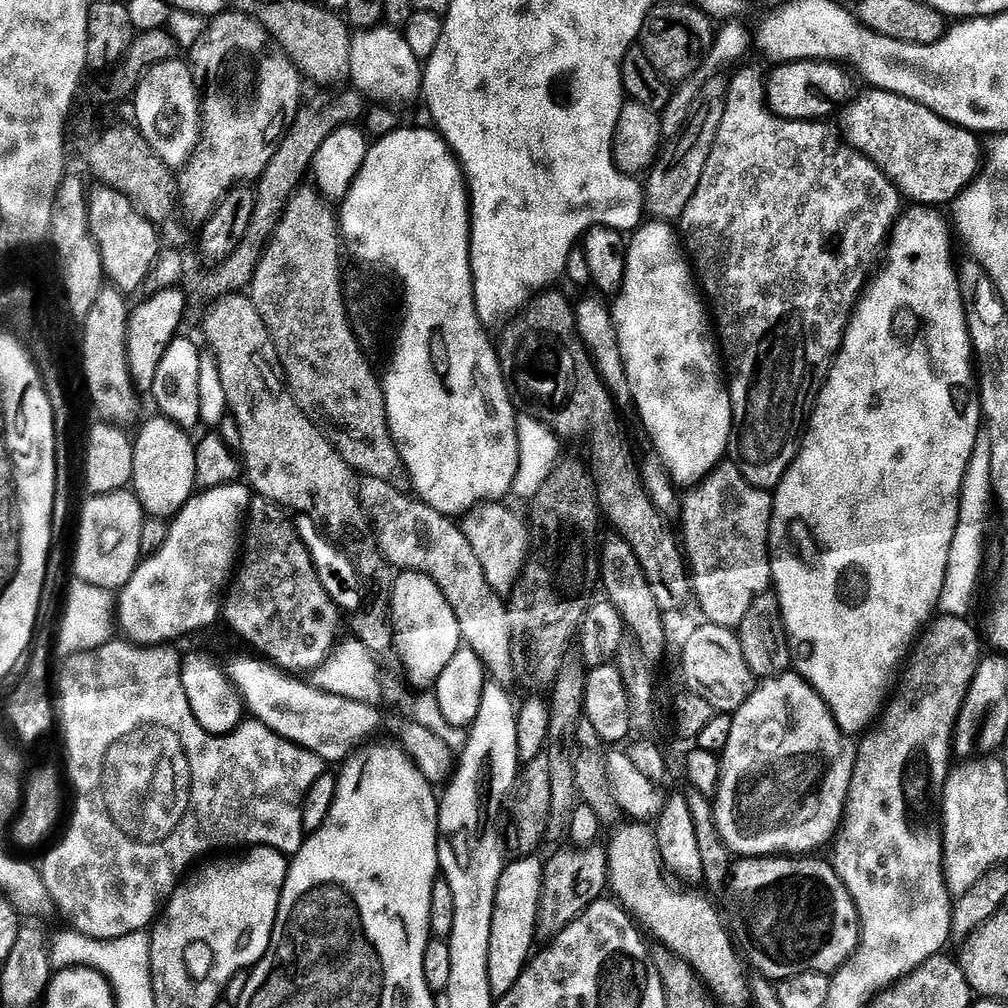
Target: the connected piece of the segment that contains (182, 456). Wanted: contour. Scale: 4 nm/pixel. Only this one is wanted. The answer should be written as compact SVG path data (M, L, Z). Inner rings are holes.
M155 419L148 422L146 420L139 429L140 437L135 437L131 487L149 517L157 516L168 522L180 515L197 491L196 444L188 437L191 435L179 428L173 420Z

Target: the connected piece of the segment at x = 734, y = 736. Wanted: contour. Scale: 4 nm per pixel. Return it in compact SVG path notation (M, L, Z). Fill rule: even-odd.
M789 670L781 676L760 680L753 687L748 701L734 713L729 744L722 752L725 761L740 760L741 766L748 771L749 782L756 784L756 793L752 796L752 804L756 808L750 809L748 816L756 820L757 832L748 833L740 825L740 812L732 805L740 796L739 786L721 787L718 800L728 805L725 808L717 807L714 815L716 829L729 849L740 858L772 858L777 854L812 854L828 839L829 843L837 835L844 818L844 808L848 805L857 749L852 740L853 737L840 728L818 690L799 672Z

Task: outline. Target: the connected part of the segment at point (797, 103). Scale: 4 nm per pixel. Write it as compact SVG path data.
M804 59L797 63L781 63L779 66L773 67L772 73L766 76L766 104L772 109L776 116L781 116L783 120L802 120L805 122L816 122L820 116L828 116L832 111L835 113L837 109L853 99L852 80L839 70L839 65L832 64L814 64L811 59Z

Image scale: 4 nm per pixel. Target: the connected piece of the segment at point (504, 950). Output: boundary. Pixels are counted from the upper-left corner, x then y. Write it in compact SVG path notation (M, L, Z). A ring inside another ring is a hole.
M535 855L525 856L523 858L516 858L511 861L505 867L502 878L498 882L498 890L496 891L496 905L494 906L494 918L492 919L492 933L490 934L490 958L488 959L488 973L490 974L490 984L492 986L493 997L499 998L504 996L512 989L514 982L518 982L518 978L523 974L524 968L529 962L530 957L533 955L534 947L532 948L532 943L538 940L538 925L540 922L540 910L541 910L541 900L546 893L546 872L544 876L544 866L546 870L546 864L544 864Z

